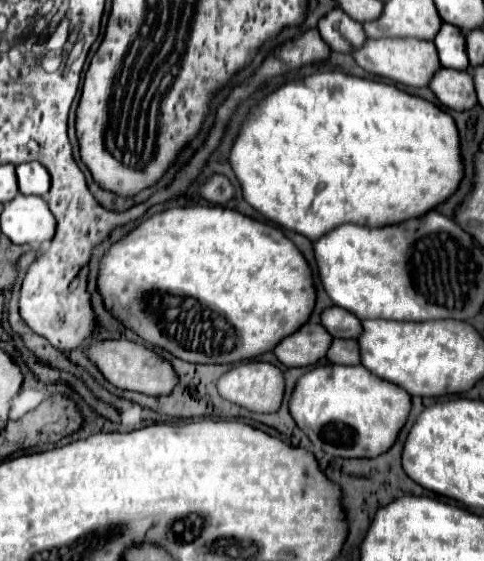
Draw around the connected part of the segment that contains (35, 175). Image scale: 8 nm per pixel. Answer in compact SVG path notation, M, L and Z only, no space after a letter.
M23 163L17 165L17 179L19 179L19 191L23 195L39 195L39 197L47 197L49 189L51 189L51 179L47 169L37 163Z

